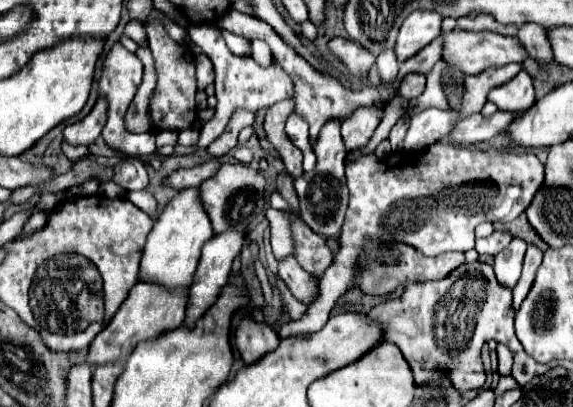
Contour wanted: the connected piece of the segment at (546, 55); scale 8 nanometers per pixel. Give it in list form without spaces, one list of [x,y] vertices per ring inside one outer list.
[[[523,24],[517,34],[523,48],[527,48],[529,58],[537,60],[541,66],[549,66],[553,62],[551,48],[547,42],[547,30],[539,24]]]

